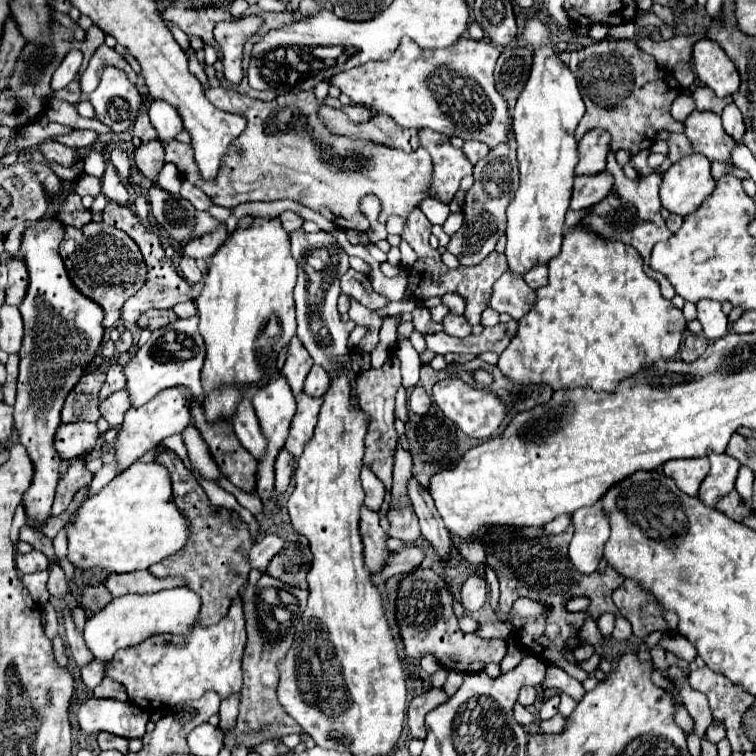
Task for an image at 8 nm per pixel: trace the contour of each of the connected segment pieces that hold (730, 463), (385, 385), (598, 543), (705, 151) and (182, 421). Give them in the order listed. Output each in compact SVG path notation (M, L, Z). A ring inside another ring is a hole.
M709 453L707 457L711 461L711 471L705 477L705 481L701 483L697 497L703 501L703 505L715 507L721 497L725 497L727 493L733 491L739 463L737 463L737 459L729 457L727 453L721 453L721 455Z
M389 355L387 363L381 369L367 369L357 375L357 399L361 409L369 415L369 431L365 435L365 457L363 463L371 467L371 471L391 489L391 469L393 469L393 451L397 447L397 431L393 427L395 421L395 391L401 387L401 371L399 359Z
M591 505L575 511L575 535L569 543L569 559L579 573L593 573L603 557L603 545L609 539L609 519L601 507Z
M693 111L685 121L685 135L691 141L695 153L705 155L709 161L729 161L729 151L735 145L735 139L731 139L721 127L719 115L709 113L709 111Z
M169 387L169 391L159 391L149 403L141 407L131 407L125 413L125 421L121 425L117 443L115 443L115 457L119 463L119 471L127 469L131 463L135 463L145 451L157 447L165 437L181 433L189 423L189 405L191 405L191 391L185 391L185 387Z

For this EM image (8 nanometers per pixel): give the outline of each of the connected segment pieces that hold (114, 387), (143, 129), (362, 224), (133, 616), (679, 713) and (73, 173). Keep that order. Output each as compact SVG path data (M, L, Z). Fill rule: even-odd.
M113 363L109 369L107 369L107 377L105 377L105 383L101 387L101 399L105 399L107 395L119 391L125 387L125 373L123 373L123 367L119 363Z
M141 113L133 125L133 135L139 137L143 143L145 141L153 141L157 139L157 131L153 129L153 125L149 123L149 116L147 113Z
M209 77L205 95L211 103L215 103L217 109L239 113L247 119L247 129L235 143L241 153L229 153L223 161L221 175L211 183L201 181L191 145L171 141L165 147L165 161L173 161L179 173L207 193L215 205L237 207L239 203L247 201L293 199L321 213L339 229L367 231L369 221L359 213L359 199L363 195L379 195L381 223L387 221L389 215L401 215L407 219L409 211L427 199L425 187L433 171L427 151L403 153L385 145L331 135L315 115L321 101L315 99L313 91L289 93L265 103L243 97L229 89L221 89L217 79Z
M175 587L165 589L151 595L125 595L125 597L113 597L107 607L87 617L85 623L85 643L87 649L103 661L111 661L113 655L119 649L127 649L131 645L141 643L141 639L147 639L153 633L169 631L169 633L185 633L193 627L197 613L199 613L199 597L187 589L187 587Z
M673 699L673 707L675 707L675 723L689 735L689 733L693 733L693 719L691 719L691 715L687 713L687 709L681 705L681 703L677 703L675 699Z
M81 159L76 165L71 168L65 168L59 165L55 161L49 161L50 168L54 171L54 173L61 179L74 181L76 180L80 174L84 172L84 160Z

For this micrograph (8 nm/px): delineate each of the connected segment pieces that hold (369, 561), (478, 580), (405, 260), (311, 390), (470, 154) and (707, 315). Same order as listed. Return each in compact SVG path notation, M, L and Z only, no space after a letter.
M361 507L359 531L361 531L361 541L363 541L365 567L369 571L379 571L385 563L385 557L389 555L389 551L385 549L387 535L379 525L379 515L375 511L369 511L367 507Z
M469 577L463 587L461 587L461 603L463 607L469 611L469 613L475 613L483 607L487 599L487 585L485 585L485 579L483 577Z
M401 241L399 249L401 249L401 263L403 263L403 265L413 265L413 263L417 261L417 253L409 247L407 241Z
M313 365L307 379L305 379L305 393L313 397L323 397L323 393L329 387L329 375L321 365Z
M465 141L463 153L467 155L467 159L471 163L477 163L481 157L485 157L489 153L489 147L485 147L485 143L481 143L481 141Z
M709 299L697 301L697 319L703 325L705 337L711 341L719 339L729 329L727 315L721 311L721 303L717 301L709 301Z

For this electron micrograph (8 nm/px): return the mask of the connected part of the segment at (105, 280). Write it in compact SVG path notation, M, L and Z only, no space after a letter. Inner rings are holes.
M91 221L81 229L65 227L61 257L73 285L83 295L87 295L89 299L93 299L103 307L105 329L113 327L115 321L119 321L121 307L125 305L125 301L137 293L137 287L141 287L141 283L145 283L147 267L137 243L125 231L109 227L107 223Z

